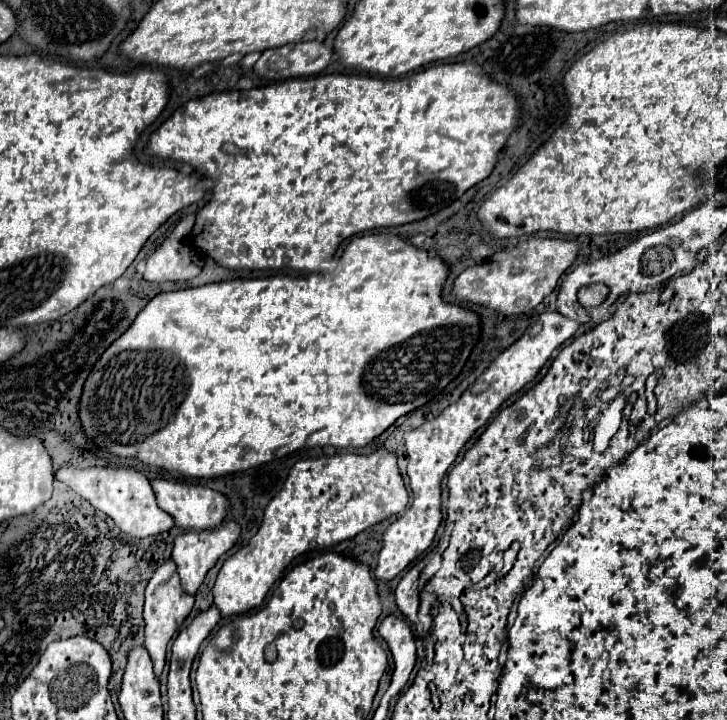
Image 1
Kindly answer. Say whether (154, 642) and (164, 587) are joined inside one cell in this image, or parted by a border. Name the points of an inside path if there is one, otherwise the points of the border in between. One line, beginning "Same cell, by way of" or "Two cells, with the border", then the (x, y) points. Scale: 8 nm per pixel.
Same cell, by way of (155, 642)

